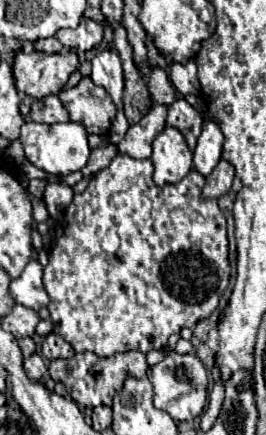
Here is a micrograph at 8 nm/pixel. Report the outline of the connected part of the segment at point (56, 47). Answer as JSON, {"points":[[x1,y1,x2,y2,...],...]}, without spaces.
{"points":[[46,37,46,39,34,41,34,47,38,51,44,51,44,53,58,53,62,49,62,43,56,37]]}

